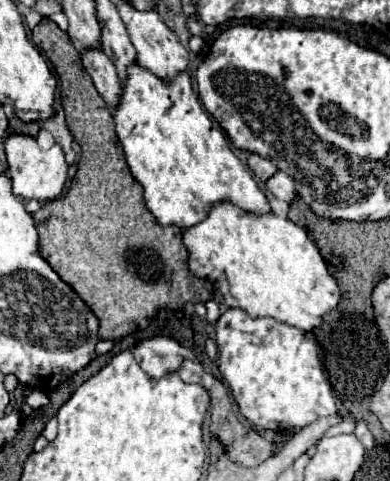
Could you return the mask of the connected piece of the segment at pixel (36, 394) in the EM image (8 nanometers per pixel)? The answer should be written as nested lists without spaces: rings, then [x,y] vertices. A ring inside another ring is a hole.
[[[34,389],[26,399],[24,399],[32,409],[40,409],[40,407],[44,407],[44,405],[48,405],[50,403],[50,399],[48,399],[48,395],[46,393],[42,393],[40,389]]]

